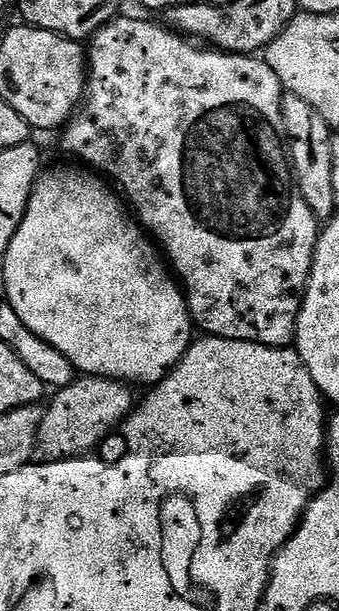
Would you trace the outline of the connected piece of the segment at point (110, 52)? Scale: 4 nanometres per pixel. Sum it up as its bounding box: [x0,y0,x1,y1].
[60,18,319,348]

